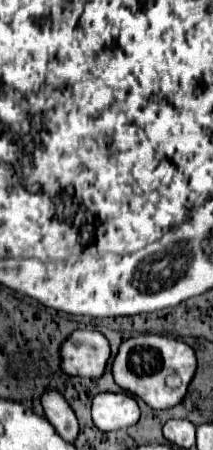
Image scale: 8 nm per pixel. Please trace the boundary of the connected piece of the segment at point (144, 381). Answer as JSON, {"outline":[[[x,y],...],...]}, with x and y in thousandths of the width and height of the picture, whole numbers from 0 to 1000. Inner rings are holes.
{"outline":[[[648,744],[592,753],[554,789],[526,802],[535,847],[601,873],[648,878],[714,909],[789,909],[854,891],[883,851],[920,829],[920,789],[901,771],[883,771],[845,753],[808,753],[779,744]]]}

